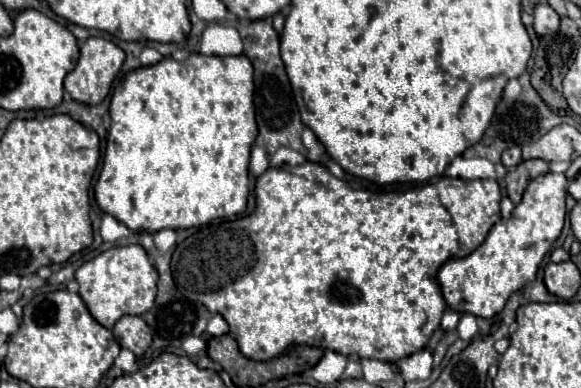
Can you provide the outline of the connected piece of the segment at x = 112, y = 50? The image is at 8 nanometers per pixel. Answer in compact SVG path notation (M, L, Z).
M90 37L80 45L80 59L78 59L76 67L66 75L64 89L80 103L98 105L110 93L112 81L118 75L122 63L124 63L124 51L118 45L114 45L112 41L108 41L104 37Z

